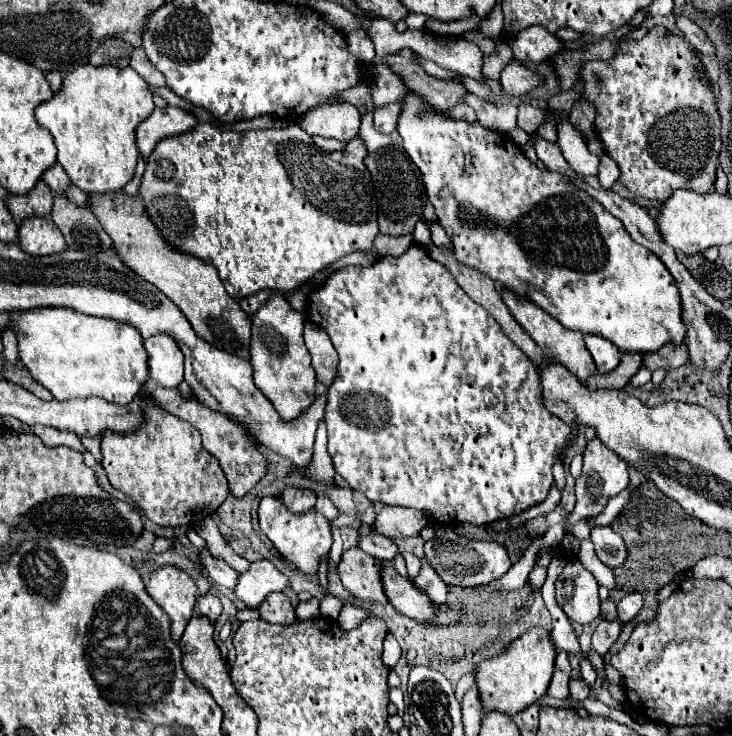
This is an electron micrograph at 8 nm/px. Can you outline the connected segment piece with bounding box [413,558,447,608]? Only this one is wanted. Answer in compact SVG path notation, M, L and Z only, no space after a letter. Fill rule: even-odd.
M421 558L421 562L423 562L423 568L421 568L419 576L413 580L413 584L417 584L417 588L421 588L429 596L429 600L433 600L433 604L437 604L437 608L439 608L447 602L447 586L437 576L437 572L427 564L425 558Z

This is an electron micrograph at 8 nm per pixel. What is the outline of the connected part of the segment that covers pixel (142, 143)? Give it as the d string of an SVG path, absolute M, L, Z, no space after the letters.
M167 106L163 110L155 108L153 114L147 120L143 120L135 130L137 148L143 154L143 158L147 158L161 138L179 136L181 132L193 130L195 126L197 126L197 116L189 110L177 106Z

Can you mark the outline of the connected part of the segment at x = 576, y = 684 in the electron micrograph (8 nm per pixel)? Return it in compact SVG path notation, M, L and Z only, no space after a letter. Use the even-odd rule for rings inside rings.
M571 680L569 682L569 698L573 700L585 700L589 696L589 686L583 680Z

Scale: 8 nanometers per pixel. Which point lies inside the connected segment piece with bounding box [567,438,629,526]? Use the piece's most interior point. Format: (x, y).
(604, 475)

